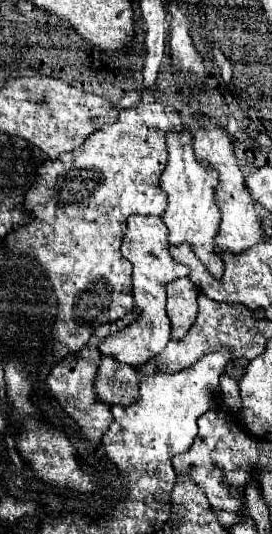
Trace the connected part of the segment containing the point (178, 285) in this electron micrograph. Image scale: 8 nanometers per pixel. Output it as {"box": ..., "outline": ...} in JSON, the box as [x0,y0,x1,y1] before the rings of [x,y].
{"box":[167,277,197,337],"outline":[[[189,277],[167,285],[167,313],[171,317],[171,335],[183,337],[197,315],[197,289]]]}

